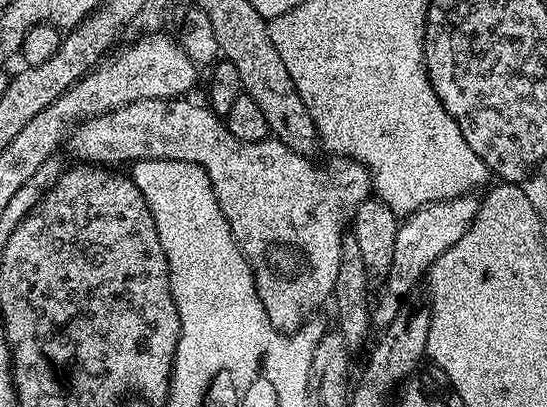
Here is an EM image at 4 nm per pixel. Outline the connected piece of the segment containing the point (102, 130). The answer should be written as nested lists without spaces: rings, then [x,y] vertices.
[[[190,97],[182,98],[150,98],[129,104],[125,108],[117,108],[113,112],[105,112],[96,118],[87,118],[79,126],[75,127],[69,135],[71,150],[76,154],[76,159],[82,160],[87,164],[102,164],[108,168],[114,167],[115,162],[127,162],[134,164],[141,160],[150,158],[164,158],[165,160],[181,160],[189,164],[197,164],[207,175],[213,184],[213,192],[221,204],[221,212],[233,232],[233,240],[238,244],[239,251],[245,256],[245,260],[251,265],[251,275],[255,278],[255,293],[258,294],[269,320],[279,330],[290,332],[299,329],[304,322],[312,317],[311,314],[323,301],[330,299],[335,292],[337,284],[337,264],[341,260],[341,239],[349,226],[349,212],[354,211],[355,207],[366,198],[372,197],[373,187],[371,185],[371,174],[368,173],[366,166],[362,166],[357,160],[352,158],[332,157],[331,163],[322,170],[319,166],[311,163],[312,159],[306,154],[298,154],[289,149],[285,144],[281,144],[274,137],[268,136],[261,142],[242,142],[229,132],[226,121],[214,110],[206,105],[198,106],[195,102],[190,102]]]

